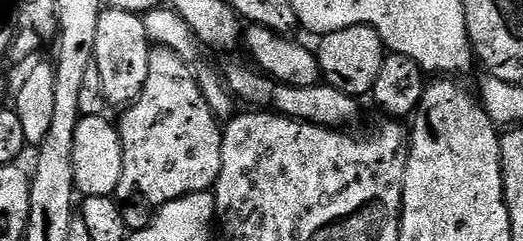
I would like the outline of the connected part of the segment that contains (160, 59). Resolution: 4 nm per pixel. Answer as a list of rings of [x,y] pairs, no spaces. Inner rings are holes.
[[[156,46],[148,57],[148,77],[144,88],[122,113],[123,120],[118,120],[117,126],[123,142],[123,168],[121,185],[117,185],[114,194],[120,204],[136,203],[139,207],[158,209],[174,199],[214,188],[221,173],[221,123],[205,101],[203,89],[192,68],[183,62],[180,55],[167,47]]]

